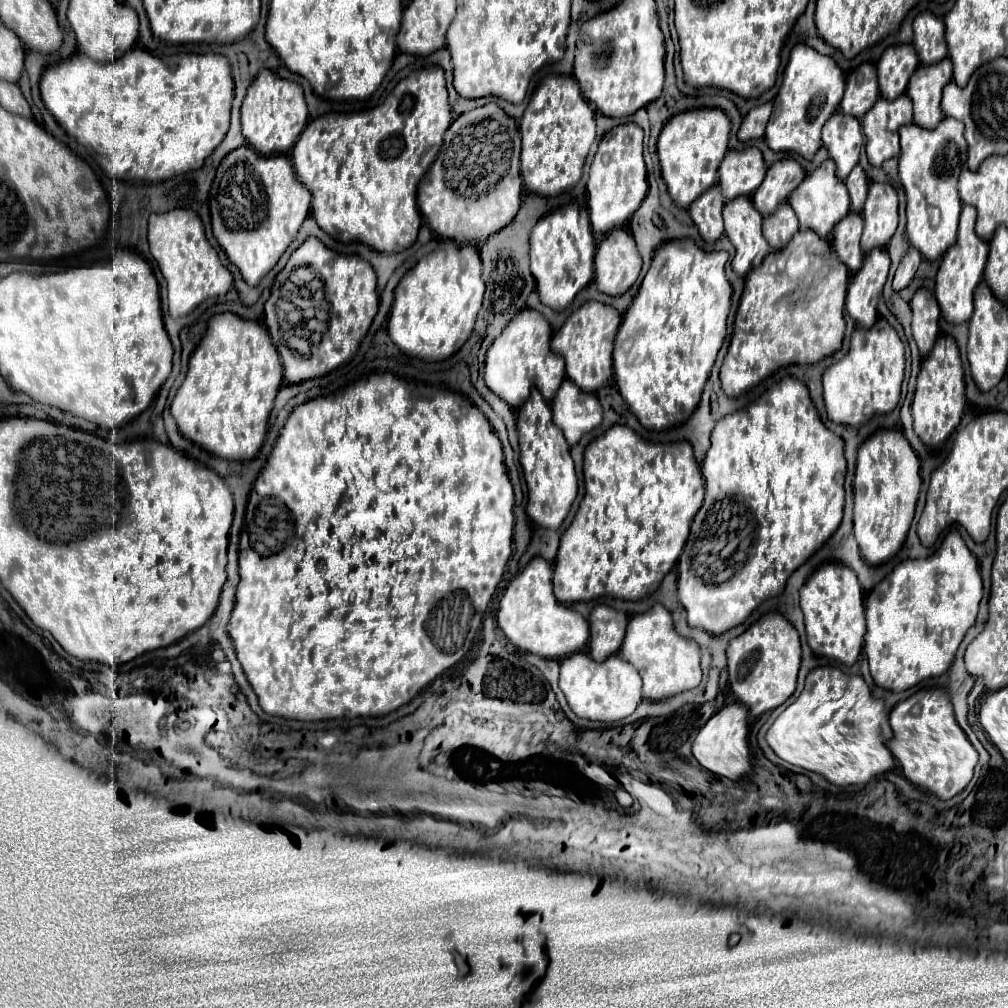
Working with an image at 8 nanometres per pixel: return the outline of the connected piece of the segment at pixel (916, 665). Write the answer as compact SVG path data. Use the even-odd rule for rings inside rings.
M957 530L945 536L941 548L935 554L923 560L901 562L883 582L879 582L871 590L865 602L867 634L863 650L867 654L869 670L875 684L891 692L903 692L927 678L937 678L943 672L947 672L965 632L975 624L981 598L983 582L979 574L979 564Z

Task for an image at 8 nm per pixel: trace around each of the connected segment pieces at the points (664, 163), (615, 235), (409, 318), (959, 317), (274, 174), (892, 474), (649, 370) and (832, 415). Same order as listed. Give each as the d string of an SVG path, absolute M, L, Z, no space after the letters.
M699 108L687 110L673 116L661 136L657 140L657 154L661 162L661 176L667 184L671 200L681 206L689 208L693 200L697 200L705 190L709 190L717 182L717 168L727 152L731 122L719 108Z
M611 230L595 254L595 284L607 296L623 296L641 274L641 256L627 230Z
M443 242L435 252L421 258L397 284L387 332L395 346L409 356L429 362L447 360L469 340L483 292L485 284L481 280L477 248L465 246L465 250L457 250L453 242Z
M963 206L961 218L959 218L959 238L957 244L951 246L939 266L937 272L937 286L935 286L935 296L941 306L941 314L947 322L951 324L963 324L971 318L973 314L973 290L983 278L987 254L989 254L989 244L983 242L975 234L975 220L977 220L977 210L973 206Z
M241 146L219 164L209 204L213 234L219 246L239 268L243 280L249 286L257 286L295 240L301 224L309 216L311 194L297 182L293 166L285 156L261 158L249 146Z
M879 430L861 444L853 482L855 540L867 564L877 566L899 552L913 522L919 492L919 458L901 430Z
M689 238L665 242L655 252L639 294L623 316L613 350L615 382L631 412L649 430L665 430L685 422L701 400L703 386L727 334L725 322L731 310L731 284L725 278L725 262L727 252L707 254Z
M879 318L873 328L857 328L851 336L851 348L843 360L829 366L823 374L823 398L827 416L835 424L859 428L875 414L889 414L901 396L905 376L905 350L899 334Z

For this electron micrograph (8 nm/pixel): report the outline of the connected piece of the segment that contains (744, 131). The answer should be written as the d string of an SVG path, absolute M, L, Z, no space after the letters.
M761 104L761 106L755 106L743 120L739 132L737 132L737 138L741 142L747 142L747 140L755 140L755 138L763 138L765 134L765 126L769 122L769 116L771 116L771 104Z

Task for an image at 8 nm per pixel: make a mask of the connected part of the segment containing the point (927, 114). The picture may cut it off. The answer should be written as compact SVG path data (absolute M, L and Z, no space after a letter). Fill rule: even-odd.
M949 58L937 62L935 66L919 66L909 80L907 94L913 100L913 122L921 128L933 130L943 120L939 108L945 84L953 78L953 66Z

